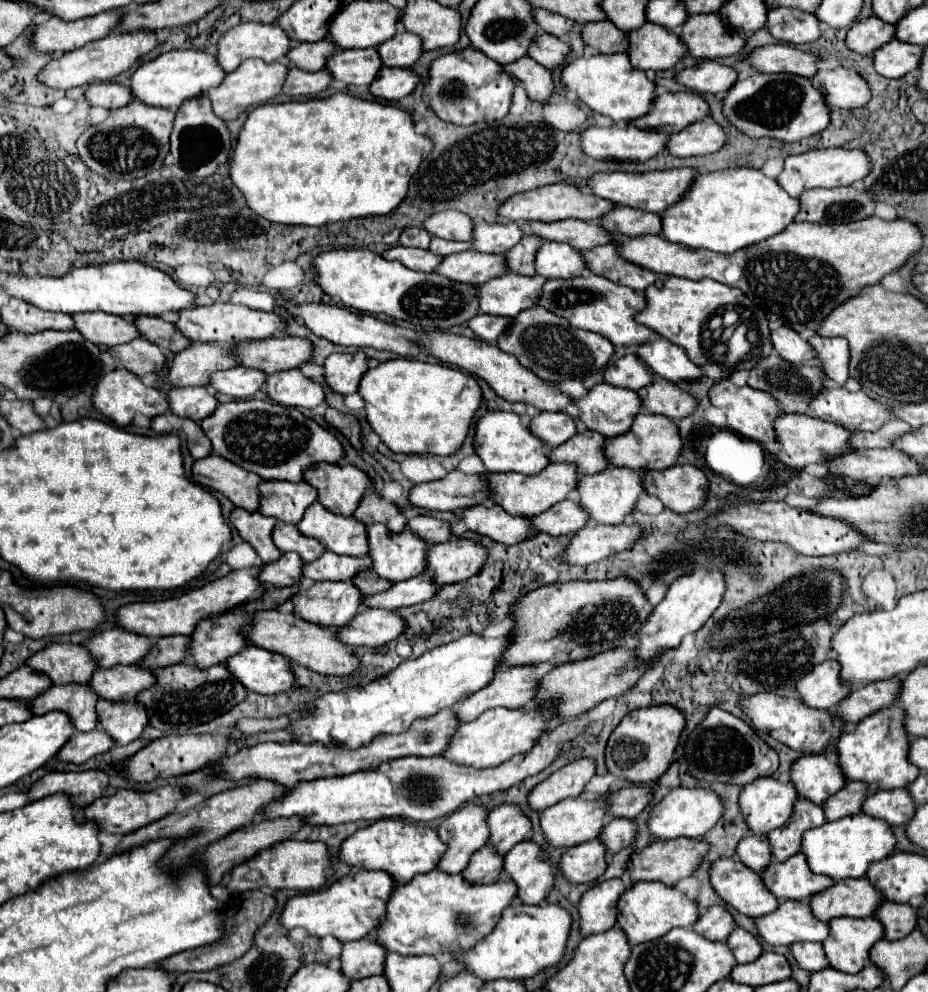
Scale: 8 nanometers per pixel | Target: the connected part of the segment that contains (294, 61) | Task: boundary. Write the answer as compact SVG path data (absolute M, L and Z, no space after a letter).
M324 38L320 42L300 42L294 48L288 50L286 58L292 66L306 70L306 72L314 72L324 68L326 64L326 56L330 56L336 50L336 46Z

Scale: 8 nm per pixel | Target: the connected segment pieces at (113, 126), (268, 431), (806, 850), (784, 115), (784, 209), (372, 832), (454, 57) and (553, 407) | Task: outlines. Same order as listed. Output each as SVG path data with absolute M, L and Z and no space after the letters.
M138 100L112 110L102 124L90 126L76 142L78 156L86 168L106 180L136 180L160 170L168 150L174 114L166 108L150 108Z
M234 400L220 404L216 412L200 422L206 436L212 440L216 454L236 462L248 472L266 480L302 482L304 472L316 462L338 464L346 458L340 440L326 428L318 426L312 418L304 416L298 408L286 408L262 400Z
M866 814L846 816L836 822L826 822L818 828L808 830L802 836L802 854L814 874L824 874L834 882L842 878L862 878L874 860L886 858L894 850L896 838L892 828L884 820L870 818Z
M754 74L738 80L724 96L722 114L752 140L776 138L782 142L800 142L830 124L830 110L824 96L812 86L810 78L794 74Z
M728 168L716 172L704 172L686 192L686 196L662 212L662 236L670 242L684 244L688 248L706 248L720 254L732 254L744 248L776 236L798 214L800 200L788 196L788 192L772 178L766 178L756 168Z
M378 820L348 836L338 850L338 860L346 866L388 872L396 884L408 884L416 874L430 872L444 850L446 844L430 826L406 820Z
M468 46L460 52L450 52L436 58L430 64L428 80L424 84L424 98L430 110L444 122L456 126L472 126L482 122L496 122L508 114L512 102L514 80L502 70L502 66L490 60L486 54Z
M432 332L426 338L416 338L416 342L422 344L424 350L428 350L432 356L440 358L442 362L454 364L454 366L470 372L472 376L486 380L492 386L492 390L498 396L502 396L506 402L522 402L522 404L538 408L540 412L544 412L544 410L558 412L558 410L564 410L568 404L574 404L572 396L558 390L550 382L538 380L538 376L534 376L528 368L522 368L522 364L518 364L518 360L514 360L514 356L502 352L496 344L490 344L484 340L470 340L470 338L456 336L456 334L444 334L444 332Z

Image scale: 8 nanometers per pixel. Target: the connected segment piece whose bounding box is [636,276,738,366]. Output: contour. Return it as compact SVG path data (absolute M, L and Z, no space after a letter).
M668 276L668 280L664 282L664 288L658 290L658 288L650 286L650 288L646 288L644 294L646 294L648 306L644 312L640 312L636 316L636 320L646 324L660 336L668 338L672 344L682 346L694 364L698 364L698 366L708 364L708 360L702 352L702 344L700 344L702 324L706 324L706 320L710 320L710 316L714 316L714 312L718 312L718 308L724 308L726 304L734 304L734 300L738 300L738 288L730 288L712 278L702 278L696 282L696 280L688 280L688 278Z

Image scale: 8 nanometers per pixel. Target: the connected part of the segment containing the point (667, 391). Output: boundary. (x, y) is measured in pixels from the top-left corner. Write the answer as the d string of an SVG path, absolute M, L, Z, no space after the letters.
M658 380L656 384L640 388L638 394L644 402L644 412L664 414L674 422L680 422L698 408L698 400L694 400L690 392L682 392L682 388L668 380Z

